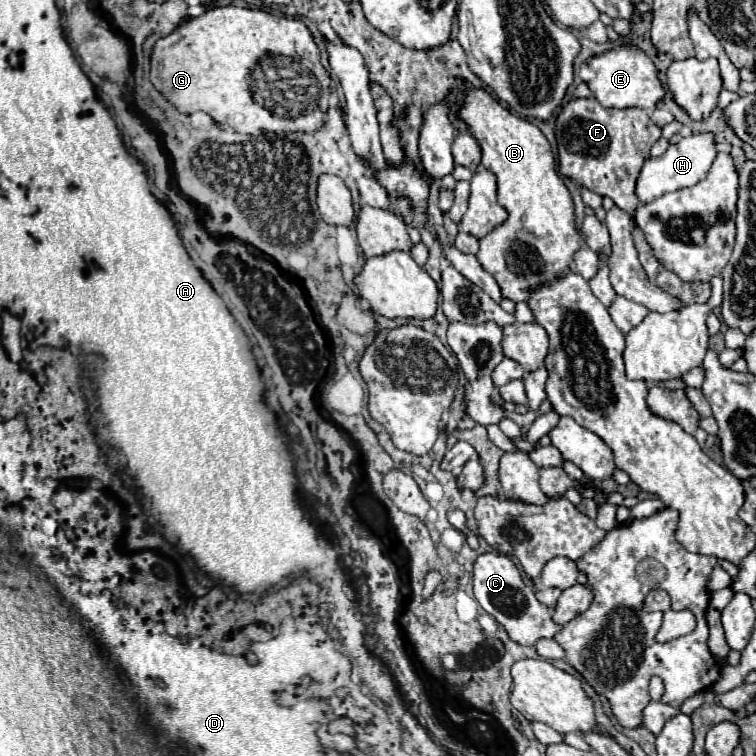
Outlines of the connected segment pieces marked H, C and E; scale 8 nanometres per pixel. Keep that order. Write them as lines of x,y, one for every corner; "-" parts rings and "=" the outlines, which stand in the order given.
688,134
678,144
670,144
662,156
648,158
636,180
636,196
640,204
648,204
660,198
662,194
668,194
686,186
694,186
696,182
704,180
714,156
716,156
714,134
=
492,552
478,556
474,564
474,598
484,608
484,612
496,618
496,622
504,626
508,636
522,646
532,646
540,638
554,638
554,634
562,628
552,620
552,608
536,600
534,590
524,584
520,570
512,562
512,558
504,554
=
624,42
612,50
590,56
586,64
596,72
596,78
588,82
588,88
604,108
650,108
662,102
664,90
656,78
654,62
634,42

